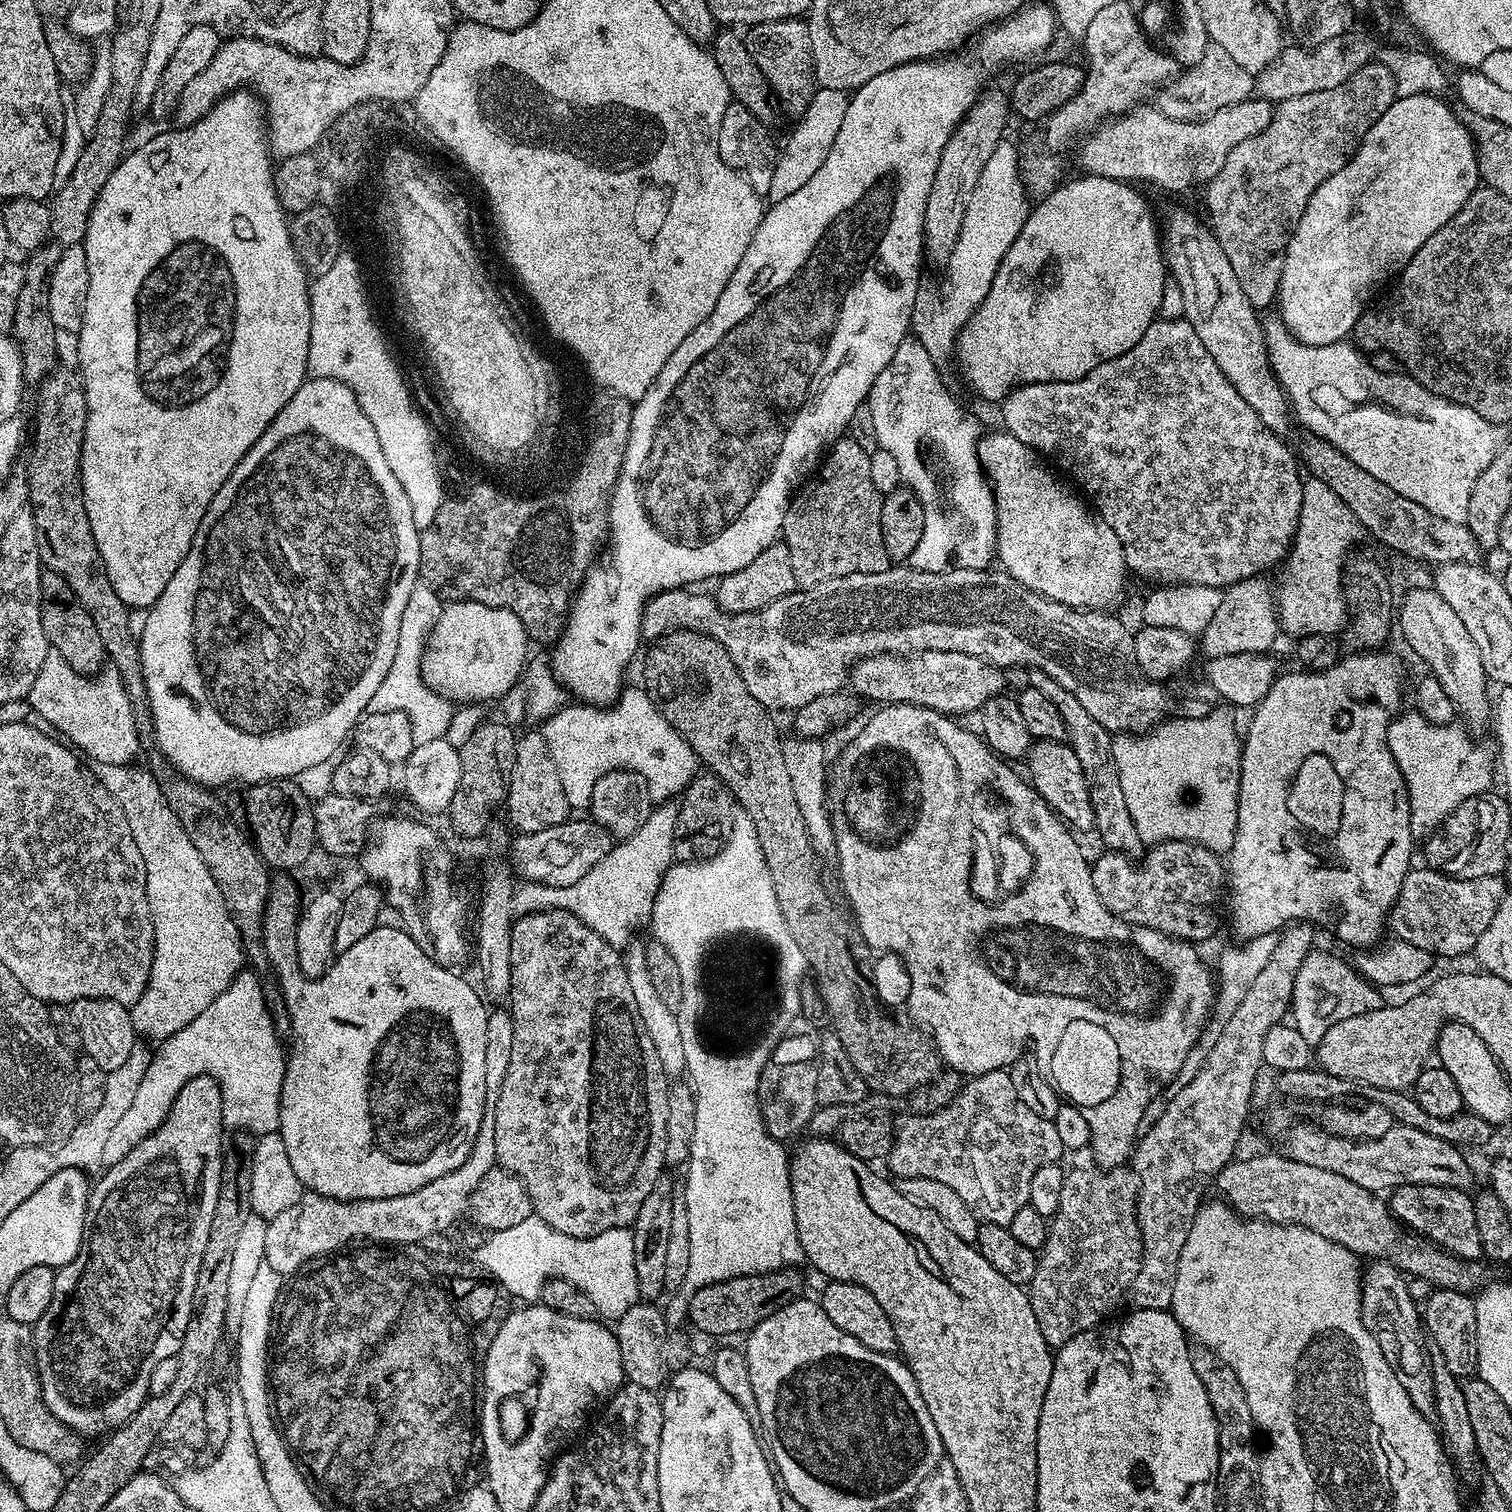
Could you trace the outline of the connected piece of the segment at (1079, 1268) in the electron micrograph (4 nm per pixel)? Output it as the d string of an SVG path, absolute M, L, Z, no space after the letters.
M1091 1166L1092 1168L1076 1168L1065 1171L1062 1190L1060 1191L1060 1201L1056 1215L1051 1217L1048 1226L1048 1237L1043 1248L1039 1249L1038 1259L1036 1261L1036 1273L1030 1285L1030 1295L1032 1298L1032 1309L1034 1318L1038 1318L1038 1330L1042 1330L1042 1338L1046 1338L1049 1348L1055 1350L1061 1348L1070 1338L1082 1334L1091 1328L1098 1328L1113 1315L1112 1311L1120 1304L1120 1299L1125 1299L1126 1293L1132 1287L1134 1278L1140 1269L1140 1258L1144 1254L1144 1243L1140 1240L1140 1227L1136 1217L1136 1176L1132 1173L1131 1167L1117 1166L1114 1168L1101 1168Z

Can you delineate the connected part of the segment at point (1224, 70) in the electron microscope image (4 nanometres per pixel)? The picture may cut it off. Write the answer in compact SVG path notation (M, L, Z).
M1209 43L1208 48L1198 58L1196 64L1189 64L1181 71L1180 75L1169 80L1163 85L1159 93L1159 107L1166 114L1166 118L1179 120L1202 120L1218 110L1249 99L1254 92L1253 73L1242 70L1234 58L1222 50L1222 46Z

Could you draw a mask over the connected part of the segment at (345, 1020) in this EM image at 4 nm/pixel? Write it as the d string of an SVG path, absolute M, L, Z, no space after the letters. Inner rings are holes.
M273 879L270 884L270 892L268 904L264 908L264 923L262 925L262 941L264 940L264 952L268 955L268 960L272 963L272 968L276 971L276 980L280 983L280 992L284 995L284 1008L288 1011L288 1020L292 1023L292 1049L288 1048L286 1052L286 1063L284 1066L284 1081L282 1082L282 1094L280 1095L280 1137L282 1142L286 1142L286 1155L290 1158L290 1166L294 1166L294 1174L298 1174L300 1183L304 1185L309 1192L317 1192L326 1198L334 1198L335 1200L369 1200L370 1198L398 1198L398 1194L410 1194L422 1190L422 1186L426 1186L426 1182L434 1182L434 1178L442 1178L442 1174L450 1174L450 1170L458 1170L458 1166L462 1166L462 1162L466 1162L466 1158L470 1154L470 1150L474 1146L474 1138L478 1138L478 1130L482 1126L482 1118L484 1117L484 1108L486 1107L486 1022L490 1011L489 1005L486 1006L480 1001L480 996L459 976L459 971L452 968L443 968L438 962L431 960L424 951L418 946L418 942L414 942L414 938L410 938L410 934L403 927L384 928L378 926L374 930L370 930L370 934L366 934L366 938L354 942L354 946L350 946L350 950L339 953L333 959L331 966L324 975L318 977L317 980L305 978L300 969L296 966L296 937L294 935L294 924L290 919L288 921L288 892L294 891L296 884L292 880L276 880Z

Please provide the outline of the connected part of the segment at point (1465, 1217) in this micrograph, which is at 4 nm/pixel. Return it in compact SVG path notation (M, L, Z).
M1402 1184L1391 1193L1392 1215L1415 1235L1431 1240L1445 1252L1462 1260L1479 1261L1482 1256L1473 1197L1463 1188L1443 1188L1429 1184Z

